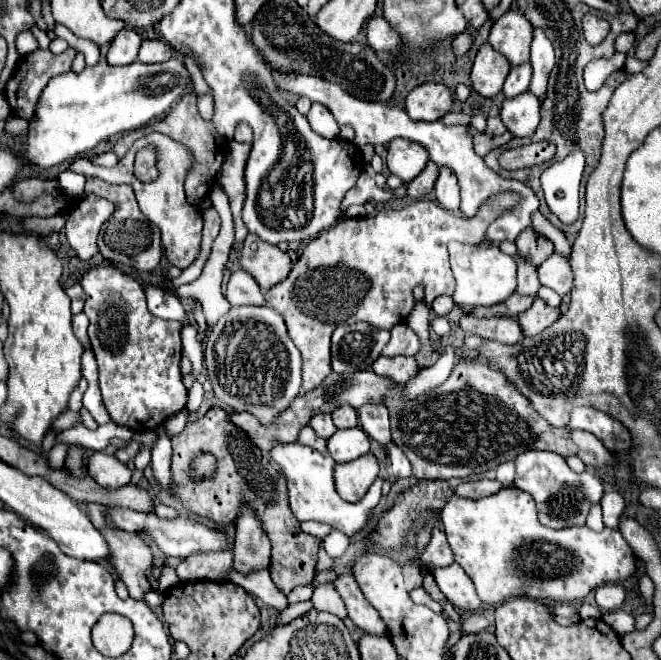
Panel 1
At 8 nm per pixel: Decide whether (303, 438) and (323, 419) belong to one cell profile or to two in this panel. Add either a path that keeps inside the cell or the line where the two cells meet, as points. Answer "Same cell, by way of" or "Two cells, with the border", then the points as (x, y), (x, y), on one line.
Two cells, with the border (309, 425), (312, 427), (312, 430), (314, 430), (314, 432), (316, 432), (318, 436), (327, 439)

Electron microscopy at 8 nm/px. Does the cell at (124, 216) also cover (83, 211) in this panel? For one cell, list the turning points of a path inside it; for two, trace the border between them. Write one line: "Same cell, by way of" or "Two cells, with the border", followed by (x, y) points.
Two cells, with the border (85, 195), (97, 194), (116, 204), (115, 212), (104, 222), (100, 230), (99, 238), (97, 239), (99, 253)

